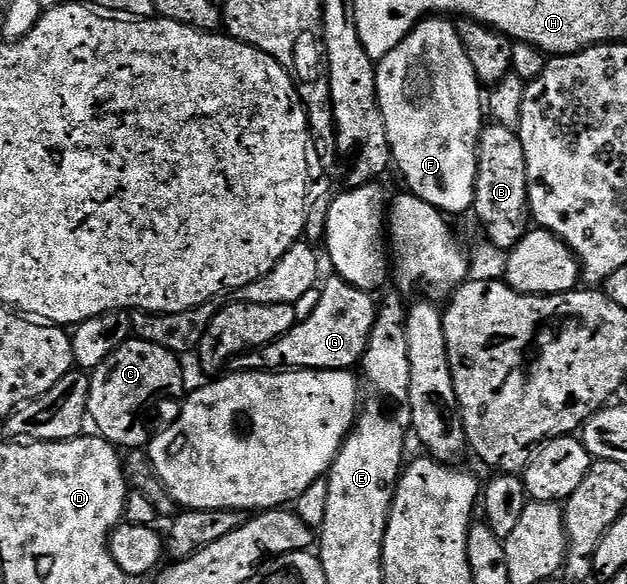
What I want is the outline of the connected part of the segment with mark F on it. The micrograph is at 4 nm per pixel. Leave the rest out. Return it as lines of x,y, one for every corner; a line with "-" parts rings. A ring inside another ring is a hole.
424,18
420,20
413,31
397,47
389,50
389,54
385,54
385,58
378,61
375,69
375,93
379,99
379,109
385,122
385,134
389,138
391,158
394,167
396,169
399,167
404,180
407,182
406,191
423,199
442,214
450,214
449,212
470,213
475,202
475,178
479,165
479,133
485,127
485,92
479,83
477,74
473,74
473,66
469,63
469,54
465,54
465,46
459,37
458,27
447,18

